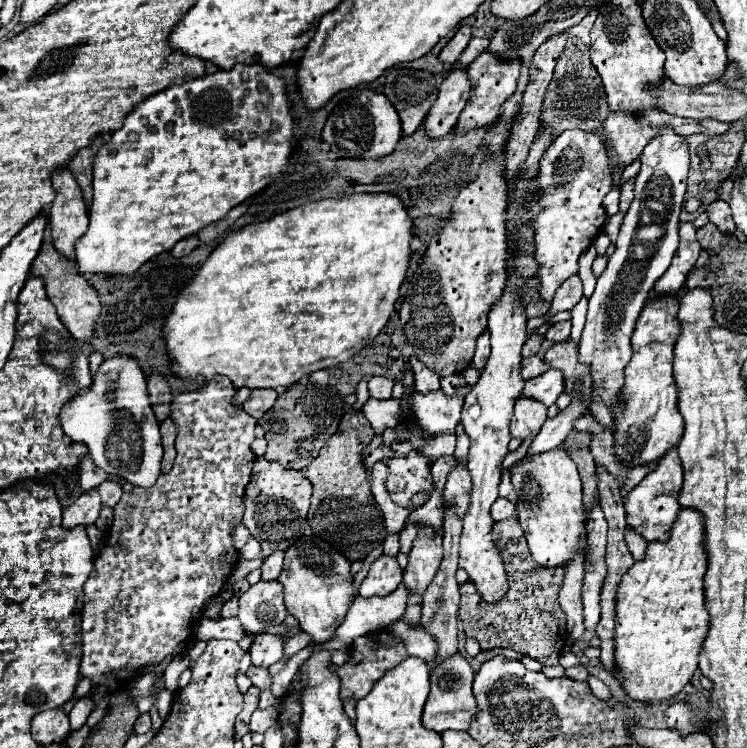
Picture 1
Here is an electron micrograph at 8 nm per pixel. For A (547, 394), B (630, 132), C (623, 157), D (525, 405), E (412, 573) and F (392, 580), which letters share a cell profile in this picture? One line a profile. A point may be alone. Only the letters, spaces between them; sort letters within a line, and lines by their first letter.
A
B C
D
E
F

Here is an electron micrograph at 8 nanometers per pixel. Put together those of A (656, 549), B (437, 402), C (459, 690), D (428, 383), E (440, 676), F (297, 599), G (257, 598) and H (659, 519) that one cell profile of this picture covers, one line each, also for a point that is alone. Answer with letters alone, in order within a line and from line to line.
A
B
C E
D
F
G
H

